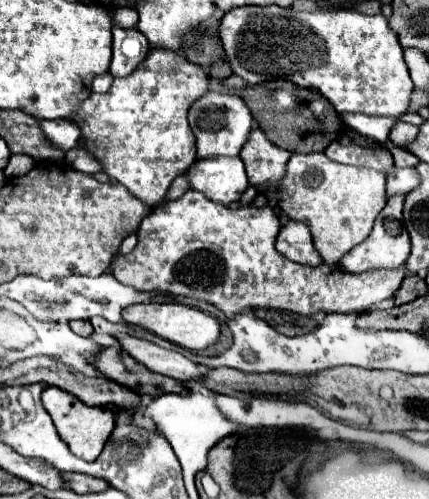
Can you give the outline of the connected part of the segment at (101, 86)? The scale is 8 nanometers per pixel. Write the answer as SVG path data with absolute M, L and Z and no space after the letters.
M106 72L106 74L100 74L96 76L96 80L92 82L92 92L108 92L110 90L110 84L112 84L112 76Z

